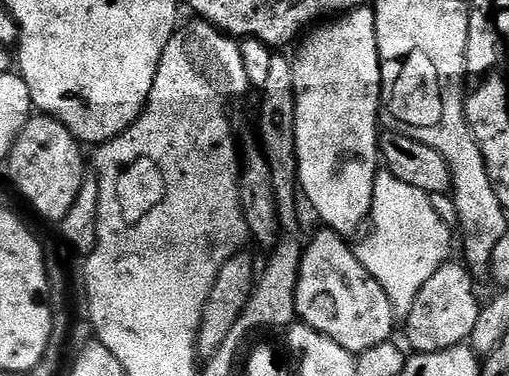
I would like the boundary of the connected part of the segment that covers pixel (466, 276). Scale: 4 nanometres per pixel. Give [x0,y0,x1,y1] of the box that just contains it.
[404,262,483,353]

